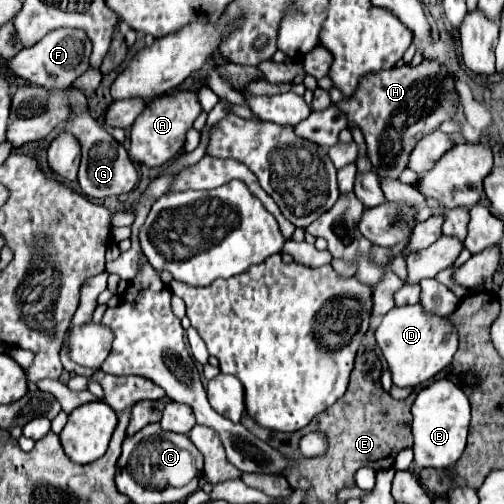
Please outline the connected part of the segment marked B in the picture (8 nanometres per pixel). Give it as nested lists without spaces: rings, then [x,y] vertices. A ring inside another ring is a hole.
[[[440,378],[422,388],[412,404],[412,434],[414,434],[414,464],[422,468],[444,470],[456,464],[466,446],[470,402],[466,394],[448,378]]]

